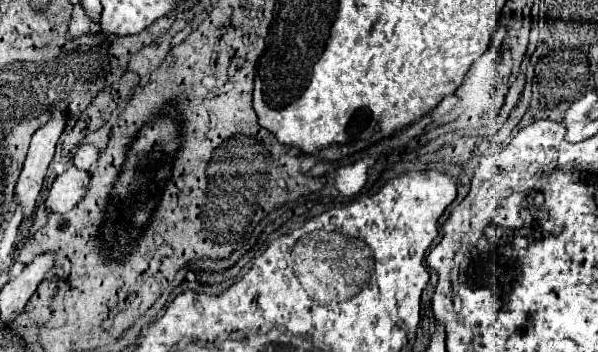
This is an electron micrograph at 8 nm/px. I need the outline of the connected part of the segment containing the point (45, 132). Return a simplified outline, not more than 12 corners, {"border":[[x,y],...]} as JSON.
{"border":[[56,110],[30,140],[16,196],[34,212],[68,114]]}

